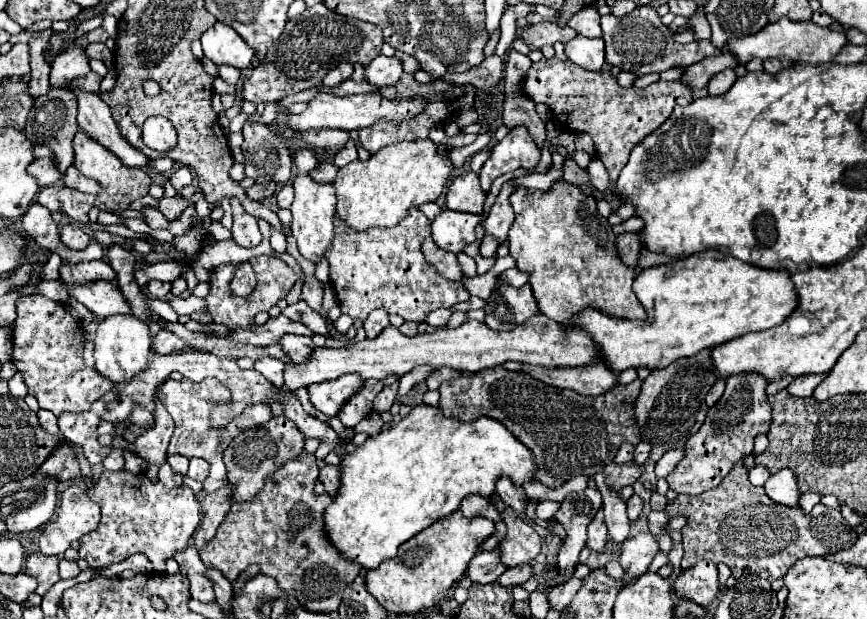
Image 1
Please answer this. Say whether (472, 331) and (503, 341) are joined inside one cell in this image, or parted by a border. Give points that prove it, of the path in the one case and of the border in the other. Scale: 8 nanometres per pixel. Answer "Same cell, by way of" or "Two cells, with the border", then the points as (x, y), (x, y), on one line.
Same cell, by way of (487, 342)

